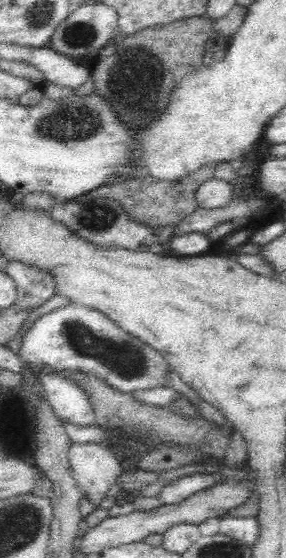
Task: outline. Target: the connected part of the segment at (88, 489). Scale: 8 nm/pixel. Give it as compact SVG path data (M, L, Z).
M73 443L68 452L71 473L84 498L98 508L123 472L112 450L97 444Z

